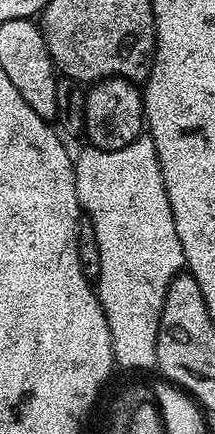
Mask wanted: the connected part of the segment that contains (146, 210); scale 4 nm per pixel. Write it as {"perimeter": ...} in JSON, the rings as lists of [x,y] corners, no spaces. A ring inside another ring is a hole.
{"perimeter":[[[141,135],[134,139],[134,143],[118,147],[118,151],[84,147],[80,154],[75,154],[74,168],[80,207],[83,216],[92,221],[98,241],[101,270],[94,280],[94,288],[110,327],[113,362],[120,369],[155,370],[158,325],[166,303],[166,291],[185,264],[182,239],[178,239],[178,227],[174,227],[174,211],[170,211],[170,199],[166,195],[166,183],[158,163],[154,139]]]}

